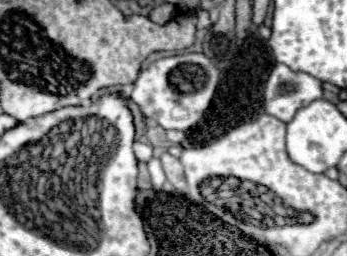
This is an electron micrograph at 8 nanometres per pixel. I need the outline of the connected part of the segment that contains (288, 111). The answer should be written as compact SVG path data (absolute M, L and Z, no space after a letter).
M277 63L265 85L263 107L269 115L287 123L297 109L321 99L321 95L323 87L319 79L309 73L295 73L287 65Z

